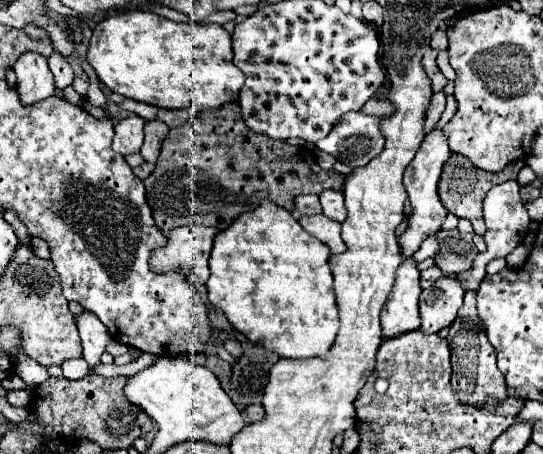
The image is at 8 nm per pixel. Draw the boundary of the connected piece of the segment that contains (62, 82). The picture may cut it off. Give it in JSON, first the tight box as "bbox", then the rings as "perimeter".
{"bbox":[47,52,73,90],"perimeter":[[[53,52],[49,58],[47,58],[47,62],[49,62],[49,68],[51,68],[51,72],[55,74],[53,78],[55,78],[55,88],[57,90],[63,90],[63,88],[67,88],[71,82],[73,82],[73,68],[69,66],[69,62],[61,56],[61,54],[57,54],[57,52]]]}

